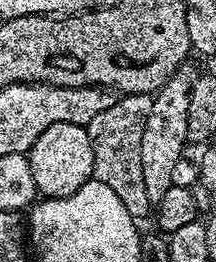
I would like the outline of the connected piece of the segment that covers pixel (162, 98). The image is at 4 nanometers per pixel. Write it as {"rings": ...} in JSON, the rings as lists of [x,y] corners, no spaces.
{"rings":[[[187,61],[178,67],[172,77],[168,77],[166,84],[152,96],[152,113],[148,113],[148,121],[144,125],[144,137],[140,137],[140,170],[144,172],[144,193],[148,193],[148,201],[151,205],[157,205],[160,197],[168,193],[171,187],[171,172],[173,172],[176,161],[184,157],[182,151],[188,147],[188,93],[192,89],[196,78],[196,70],[193,62]]]}

